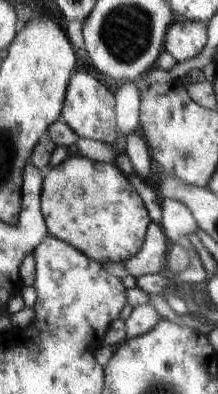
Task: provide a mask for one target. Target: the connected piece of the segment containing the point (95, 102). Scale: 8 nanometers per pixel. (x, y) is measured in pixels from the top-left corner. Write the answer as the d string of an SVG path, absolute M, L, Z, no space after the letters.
M74 71L68 81L63 102L61 120L78 136L114 146L117 137L117 116L115 113L115 94L88 72Z

